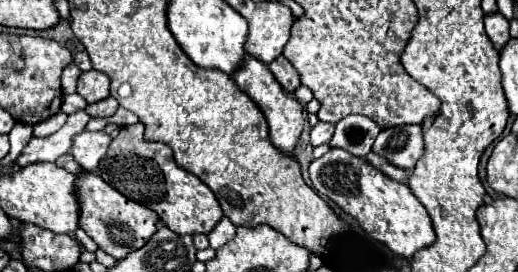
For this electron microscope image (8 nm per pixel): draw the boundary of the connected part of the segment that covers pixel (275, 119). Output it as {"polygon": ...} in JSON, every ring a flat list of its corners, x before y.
{"polygon":[[249,54,245,56,245,66,241,66,241,70,237,70,237,74,233,74,233,80,259,106,259,110,265,114,267,124,269,124,271,142,277,148,281,148,285,154,291,154,293,146,299,140,299,134,303,130,303,122,305,122,305,118,303,118,303,106,295,98,285,96,283,88,277,84,277,80,273,78,271,70,265,64,261,64,257,58,249,56]]}

